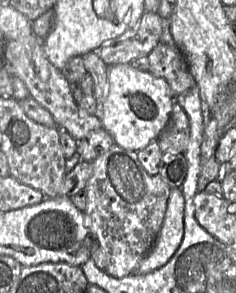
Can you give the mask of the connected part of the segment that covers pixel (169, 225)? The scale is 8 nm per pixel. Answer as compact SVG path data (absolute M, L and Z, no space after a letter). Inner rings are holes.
M180 188L170 189L159 234L134 273L147 274L164 266L177 251L184 235L185 200Z

